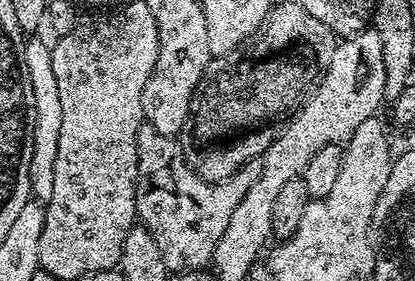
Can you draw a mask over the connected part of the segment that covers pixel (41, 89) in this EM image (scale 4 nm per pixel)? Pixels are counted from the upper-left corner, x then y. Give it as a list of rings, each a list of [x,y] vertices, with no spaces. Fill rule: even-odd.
[[[40,37],[29,38],[22,52],[24,74],[28,80],[28,89],[32,93],[32,152],[28,180],[31,183],[31,194],[37,200],[47,201],[54,187],[54,156],[58,153],[58,129],[62,125],[62,107],[58,101],[51,46],[36,38]]]

